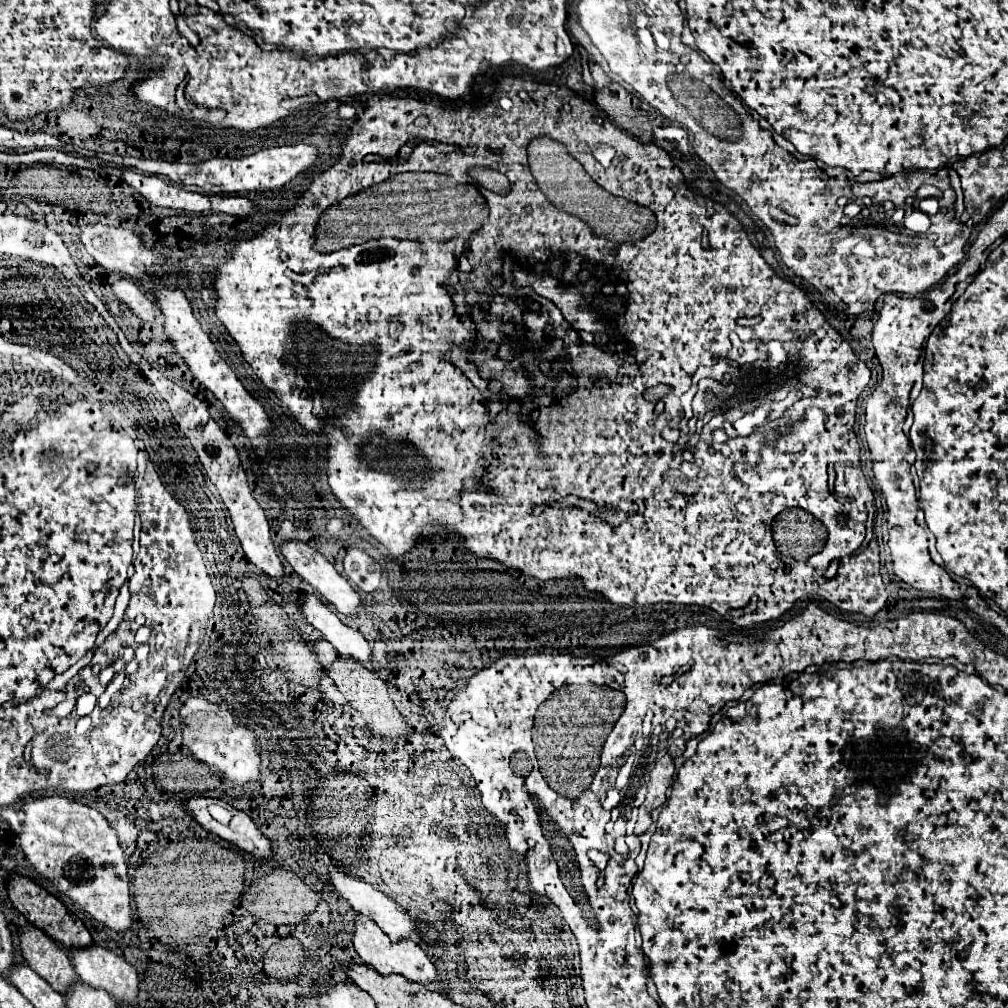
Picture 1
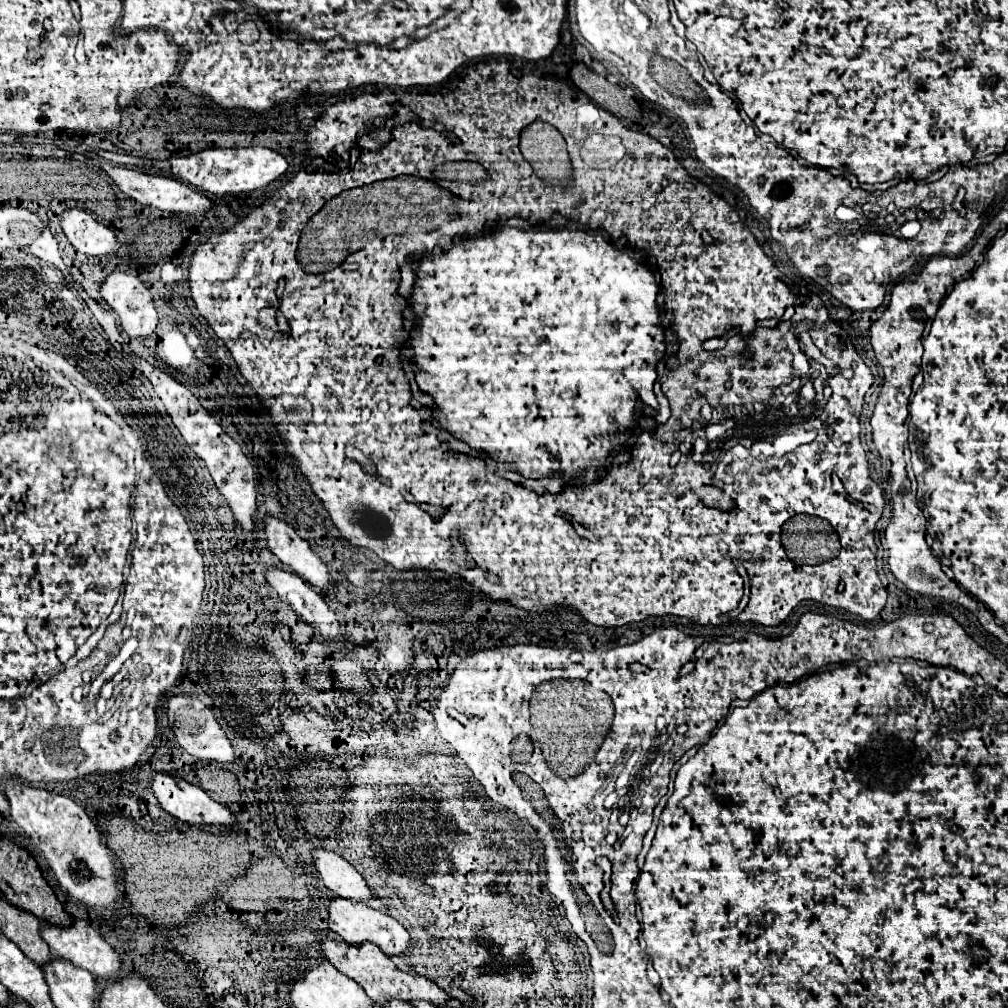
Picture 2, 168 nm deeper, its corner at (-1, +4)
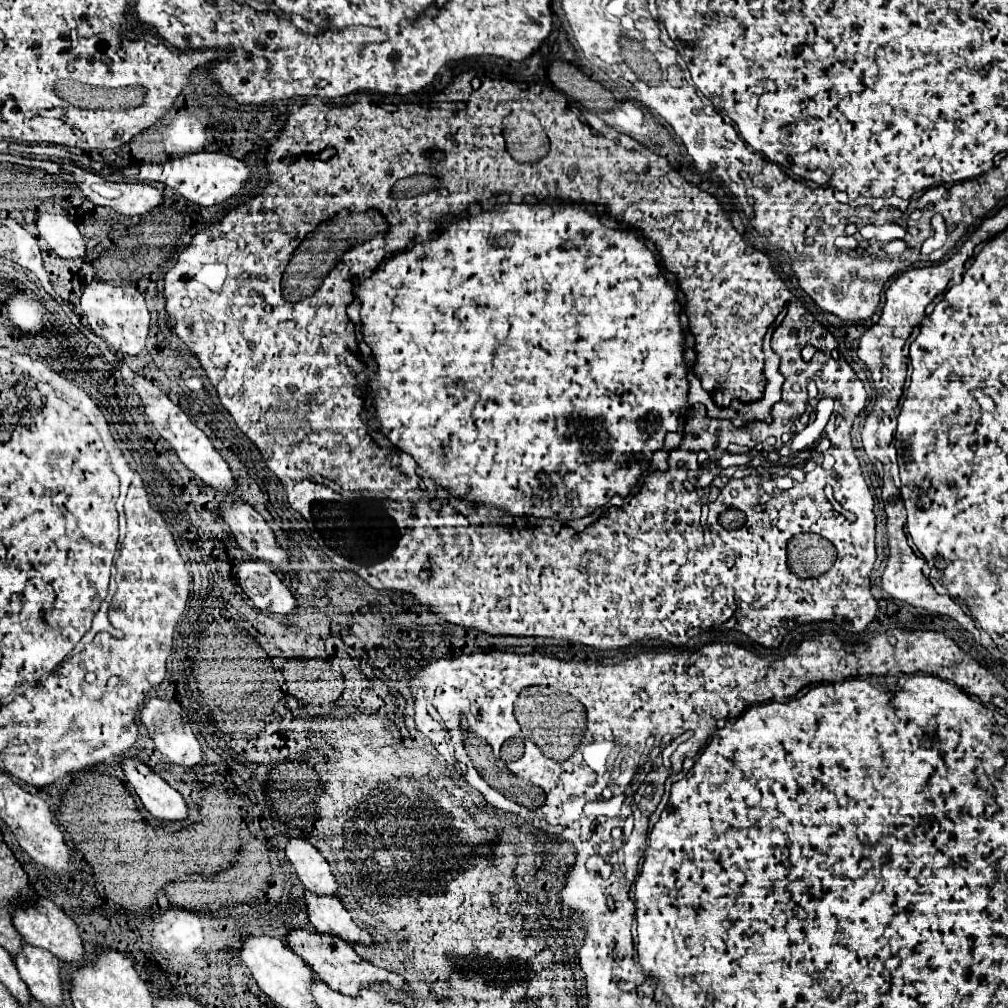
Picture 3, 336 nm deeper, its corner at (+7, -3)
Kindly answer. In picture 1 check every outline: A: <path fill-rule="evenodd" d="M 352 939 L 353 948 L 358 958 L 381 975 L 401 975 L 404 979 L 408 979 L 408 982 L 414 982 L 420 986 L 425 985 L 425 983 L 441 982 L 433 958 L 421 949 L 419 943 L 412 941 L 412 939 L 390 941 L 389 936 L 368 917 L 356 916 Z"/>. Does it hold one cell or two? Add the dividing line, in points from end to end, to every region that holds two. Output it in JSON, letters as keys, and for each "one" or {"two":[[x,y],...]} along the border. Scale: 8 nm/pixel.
{"A":"one"}

